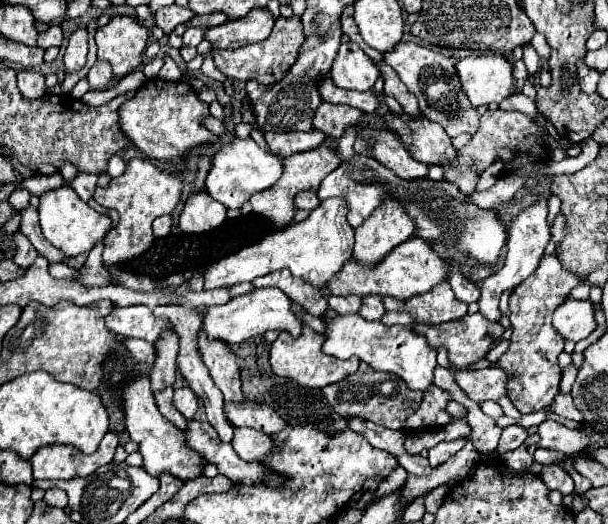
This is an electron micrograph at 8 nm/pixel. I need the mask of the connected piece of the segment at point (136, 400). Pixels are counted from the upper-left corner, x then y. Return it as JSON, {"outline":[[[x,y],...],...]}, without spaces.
{"outline":[[[114,373],[112,383],[122,385],[122,399],[124,399],[124,409],[126,409],[126,429],[130,433],[130,439],[134,443],[138,443],[138,451],[144,459],[146,473],[150,473],[154,477],[158,477],[162,473],[168,473],[168,475],[178,477],[182,481],[200,477],[204,473],[206,459],[186,445],[186,439],[184,439],[186,433],[182,429],[176,429],[176,425],[172,425],[170,421],[164,421],[162,413],[156,407],[154,393],[150,389],[150,379],[144,375],[140,379],[128,381],[124,385],[122,375]]]}

